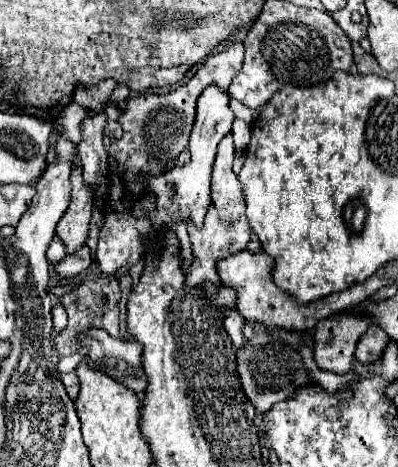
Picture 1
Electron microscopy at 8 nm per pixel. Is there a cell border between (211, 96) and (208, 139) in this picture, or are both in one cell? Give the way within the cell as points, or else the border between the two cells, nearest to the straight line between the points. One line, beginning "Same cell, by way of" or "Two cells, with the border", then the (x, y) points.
Same cell, by way of (209, 118)

